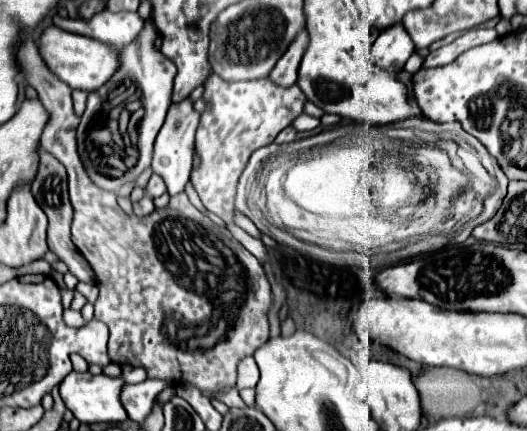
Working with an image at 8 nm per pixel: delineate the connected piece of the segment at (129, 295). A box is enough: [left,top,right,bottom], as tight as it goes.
[16,31,272,391]

